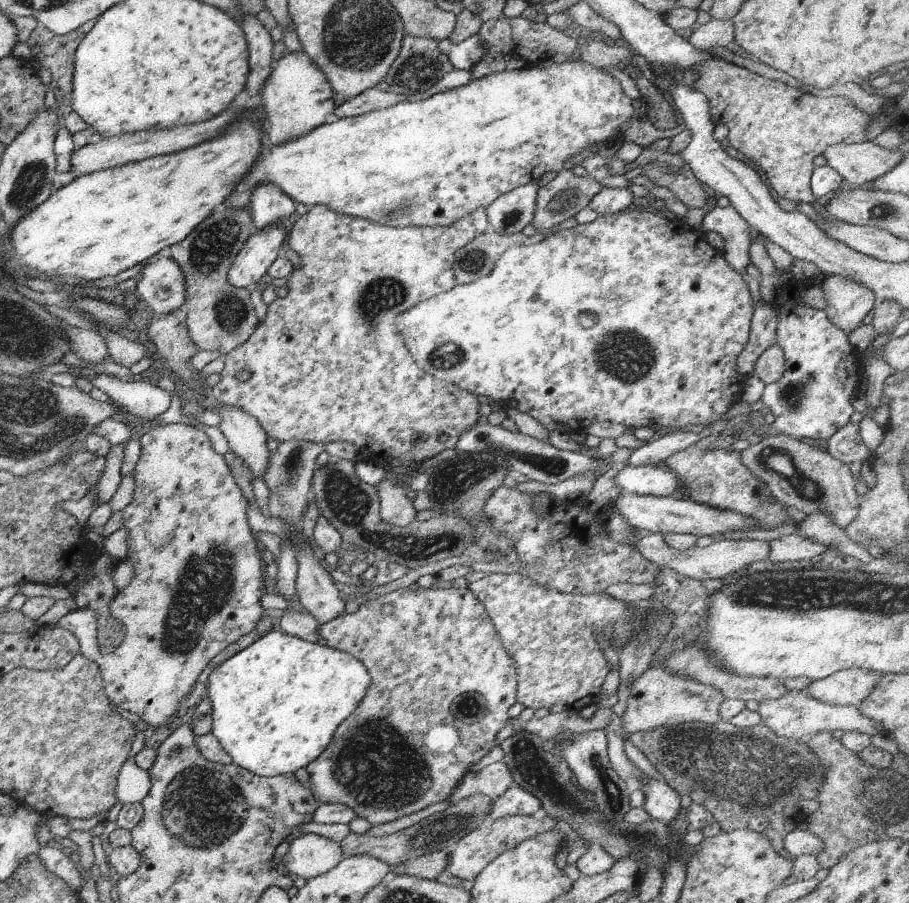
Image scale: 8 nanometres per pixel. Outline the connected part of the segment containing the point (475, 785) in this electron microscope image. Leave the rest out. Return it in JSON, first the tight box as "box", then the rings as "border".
{"box":[445,760,514,801],"border":[[[502,760],[493,763],[479,772],[468,772],[463,777],[459,776],[454,790],[445,800],[461,801],[476,793],[492,796],[497,799],[514,784],[512,773],[508,765]]]}

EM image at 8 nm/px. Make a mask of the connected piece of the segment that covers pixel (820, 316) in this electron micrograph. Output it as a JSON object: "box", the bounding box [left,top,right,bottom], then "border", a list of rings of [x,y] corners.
{"box":[756,277,863,443],"border":[[[794,277],[792,282],[781,285],[774,300],[777,301],[775,308],[779,318],[777,345],[785,354],[786,370],[779,381],[765,386],[761,405],[767,406],[769,415],[764,423],[756,423],[756,426],[774,424],[774,434],[790,435],[813,443],[830,438],[850,423],[855,412],[851,399],[861,392],[863,367],[847,334],[829,319],[827,312],[802,302],[804,292],[818,284]]]}

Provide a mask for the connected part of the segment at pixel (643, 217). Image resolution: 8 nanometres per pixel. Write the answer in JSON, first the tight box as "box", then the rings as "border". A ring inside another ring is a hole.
{"box":[397,209,755,437],"border":[[[624,209],[615,213],[608,213],[598,215],[596,220],[589,223],[580,223],[573,228],[560,229],[558,232],[550,233],[546,235],[540,242],[533,245],[516,245],[506,249],[506,252],[498,259],[495,267],[490,274],[484,275],[478,278],[478,280],[458,285],[448,292],[436,295],[429,298],[427,301],[421,301],[420,304],[414,305],[410,310],[397,318],[397,329],[401,332],[408,350],[412,353],[412,356],[426,369],[429,373],[432,373],[436,378],[443,381],[455,384],[462,390],[474,393],[475,395],[482,394],[489,396],[491,403],[495,406],[514,407],[522,412],[526,412],[535,418],[546,430],[552,431],[554,429],[560,432],[566,433],[568,436],[575,437],[580,434],[586,434],[586,428],[593,422],[614,422],[618,424],[625,424],[630,429],[640,428],[641,426],[649,427],[664,427],[664,426],[688,426],[688,424],[705,424],[706,422],[716,422],[720,419],[724,419],[726,412],[730,410],[730,406],[739,400],[743,389],[744,381],[750,378],[750,374],[746,374],[746,379],[743,380],[739,373],[738,359],[739,354],[746,348],[749,341],[749,332],[751,331],[751,320],[755,312],[754,304],[750,297],[750,289],[746,280],[742,277],[742,274],[738,270],[734,269],[732,265],[726,260],[722,251],[711,247],[706,241],[706,236],[703,232],[699,232],[696,229],[688,228],[688,226],[682,226],[680,219],[669,220],[660,216],[659,213],[648,212],[648,210],[629,210]],[[584,314],[590,314],[594,316],[594,324],[592,326],[582,326],[580,318]]]}

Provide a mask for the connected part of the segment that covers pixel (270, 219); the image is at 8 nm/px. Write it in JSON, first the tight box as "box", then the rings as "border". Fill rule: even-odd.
{"box":[249,183,297,231],"border":[[[262,183],[253,190],[249,206],[254,210],[253,224],[256,231],[261,231],[276,221],[286,222],[297,203],[275,184]]]}

